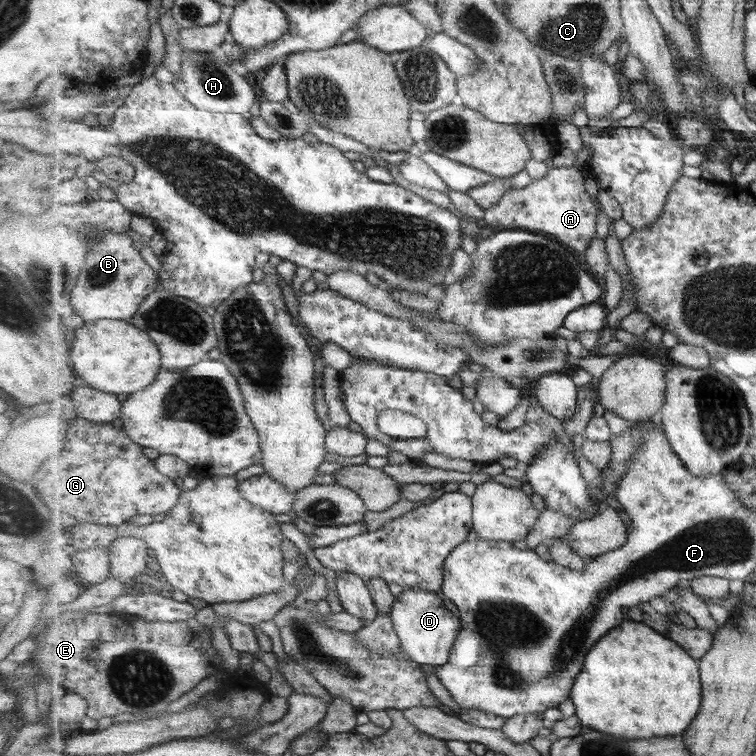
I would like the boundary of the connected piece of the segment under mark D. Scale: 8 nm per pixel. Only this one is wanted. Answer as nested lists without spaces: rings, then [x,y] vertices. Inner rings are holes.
[[[403,589],[396,596],[391,619],[395,625],[402,650],[407,653],[413,662],[430,664],[431,666],[443,666],[451,660],[453,646],[463,631],[460,615],[457,616],[448,610],[444,598],[426,590]]]

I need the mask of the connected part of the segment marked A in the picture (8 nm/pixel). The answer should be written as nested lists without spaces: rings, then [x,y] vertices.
[[[574,167],[552,168],[547,177],[534,180],[527,188],[508,190],[501,202],[486,210],[482,225],[497,230],[521,229],[559,241],[567,249],[583,256],[597,234],[597,204],[589,196],[583,174]]]

